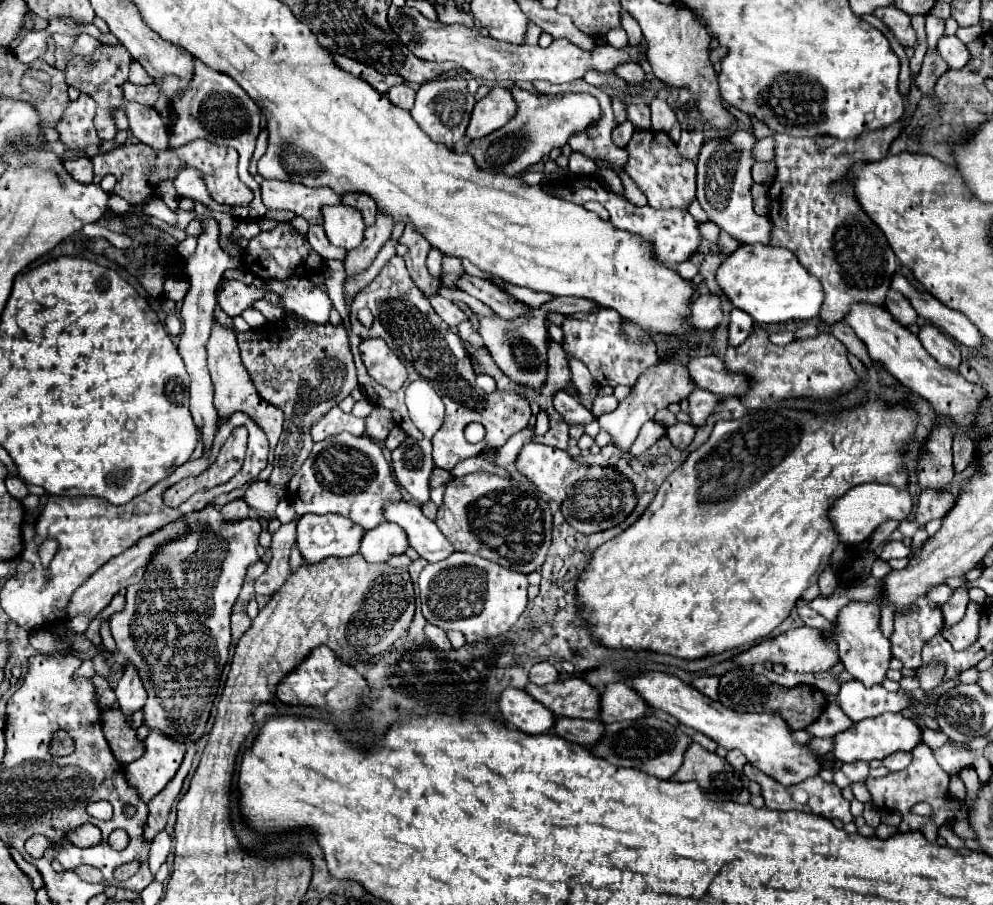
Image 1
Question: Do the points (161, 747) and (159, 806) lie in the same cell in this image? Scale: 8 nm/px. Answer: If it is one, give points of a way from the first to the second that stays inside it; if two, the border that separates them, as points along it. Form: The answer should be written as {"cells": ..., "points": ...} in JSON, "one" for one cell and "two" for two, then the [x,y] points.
{"cells":"two","points":[[148,804],[148,801],[153,799],[158,793],[161,793],[164,787],[176,776],[184,760],[187,745]]}

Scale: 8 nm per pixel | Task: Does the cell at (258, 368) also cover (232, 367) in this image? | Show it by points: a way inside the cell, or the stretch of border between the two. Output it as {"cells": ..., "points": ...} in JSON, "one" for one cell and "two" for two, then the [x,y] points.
{"cells":"two","points":[[237,333],[237,342],[243,364],[246,366],[258,393],[264,401],[279,407],[283,411],[283,431],[276,446]]}

